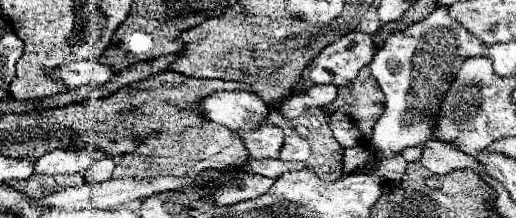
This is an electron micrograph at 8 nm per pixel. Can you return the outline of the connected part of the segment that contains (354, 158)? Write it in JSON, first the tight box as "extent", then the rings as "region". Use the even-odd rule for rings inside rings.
{"extent":[343,147,376,175],"region":[[[353,147],[345,149],[343,158],[343,173],[348,175],[362,167],[375,165],[376,159],[365,147]]]}

